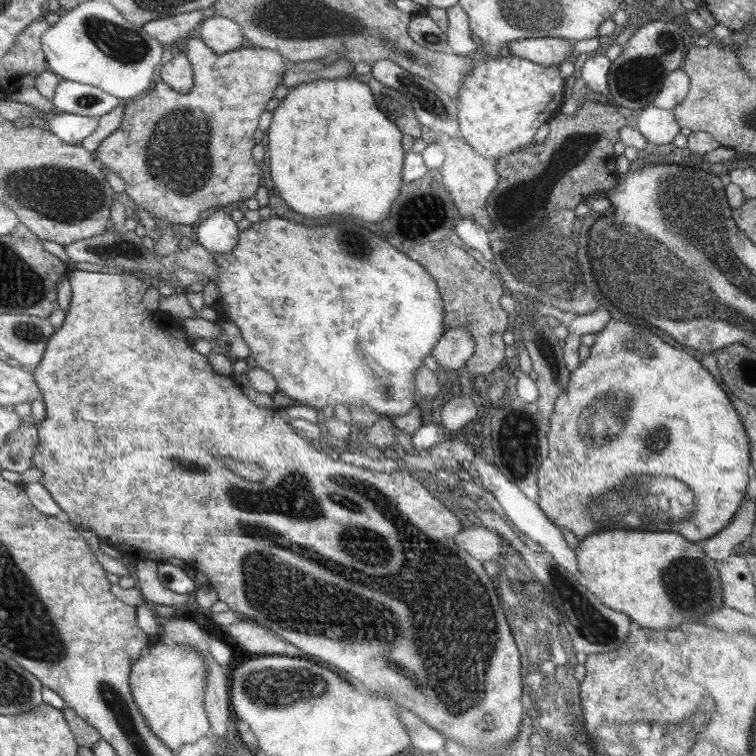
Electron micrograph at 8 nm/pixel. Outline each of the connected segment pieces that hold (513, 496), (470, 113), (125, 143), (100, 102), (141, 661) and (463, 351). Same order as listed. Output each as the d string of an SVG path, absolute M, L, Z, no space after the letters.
M474 458L471 462L471 466L475 468L478 474L477 483L481 485L487 492L491 492L495 497L495 500L500 504L505 516L511 521L511 524L541 546L553 560L556 560L557 564L561 564L561 567L565 571L569 571L575 575L579 580L583 580L580 572L577 570L577 559L574 552L571 551L563 537L561 531L554 525L554 523L548 519L547 516L541 512L541 509L537 506L536 502L529 500L510 480L507 480L491 463L491 461L483 460L483 458Z
M511 55L481 60L464 76L464 80L460 82L457 100L453 100L457 107L458 134L475 154L485 158L498 160L519 148L527 148L533 142L535 130L543 122L547 123L559 114L563 96L561 90L563 90L563 76L559 74L557 67L538 65Z
M189 36L186 43L187 51L184 53L188 61L192 65L192 88L185 94L175 92L165 82L155 83L153 89L149 90L145 95L138 96L130 104L125 105L123 109L123 117L119 126L113 133L105 137L93 151L99 164L103 167L111 169L119 175L124 182L124 194L131 198L134 204L146 210L151 217L157 217L159 220L165 220L173 226L191 226L193 222L199 220L199 214L205 210L213 211L213 208L223 208L231 202L244 201L251 198L257 190L257 178L261 178L259 172L259 164L255 164L255 159L251 158L251 148L255 144L253 140L253 132L257 130L257 122L259 116L265 112L267 102L273 97L273 90L283 83L285 74L285 62L278 51L262 49L255 46L246 45L237 50L231 50L225 54L215 54L199 37Z
M61 79L51 103L58 113L99 117L117 107L119 100L100 88Z
M157 643L132 664L131 672L128 674L131 695L140 714L147 721L152 733L172 751L173 755L179 751L182 744L193 744L193 742L197 742L198 738L210 736L209 721L205 716L203 706L205 678L203 666L202 658L196 650L188 648L188 646L174 644L167 646Z
M463 326L449 329L436 342L431 358L435 359L441 370L461 371L475 352L472 338Z

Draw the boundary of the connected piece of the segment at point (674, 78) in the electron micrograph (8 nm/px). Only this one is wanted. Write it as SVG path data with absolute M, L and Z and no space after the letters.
M682 68L665 76L661 90L656 94L653 107L672 110L684 102L691 91L691 79Z

